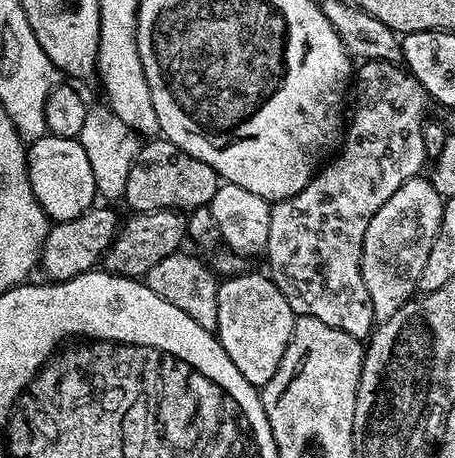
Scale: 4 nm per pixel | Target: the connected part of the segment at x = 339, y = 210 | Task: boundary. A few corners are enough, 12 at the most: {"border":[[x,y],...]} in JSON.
{"border":[[369,59],[337,154],[271,203],[296,316],[366,340],[373,213],[416,178],[429,96]]}

